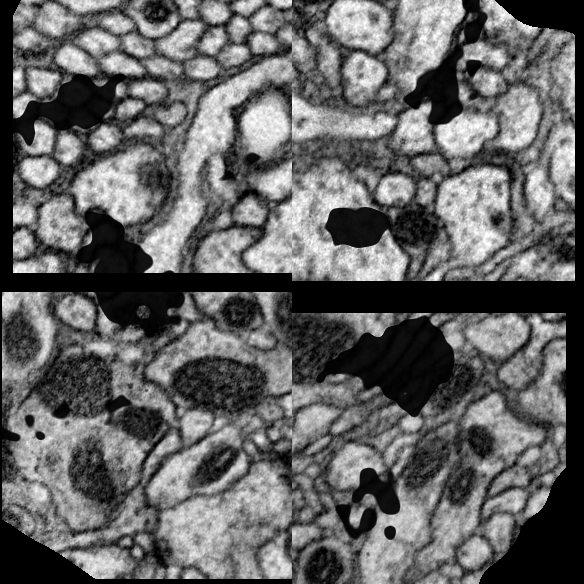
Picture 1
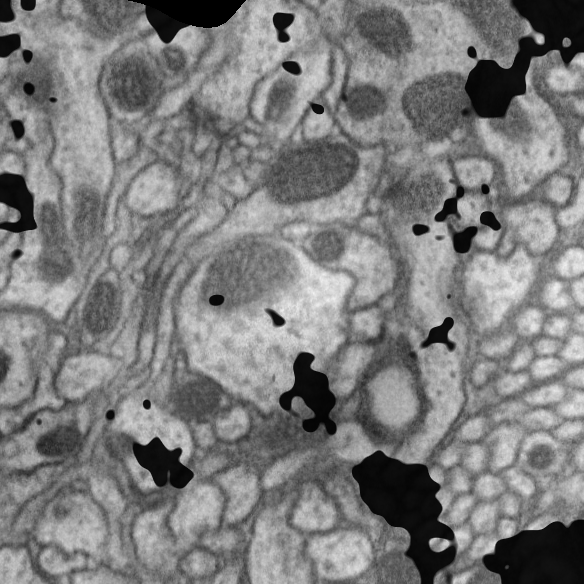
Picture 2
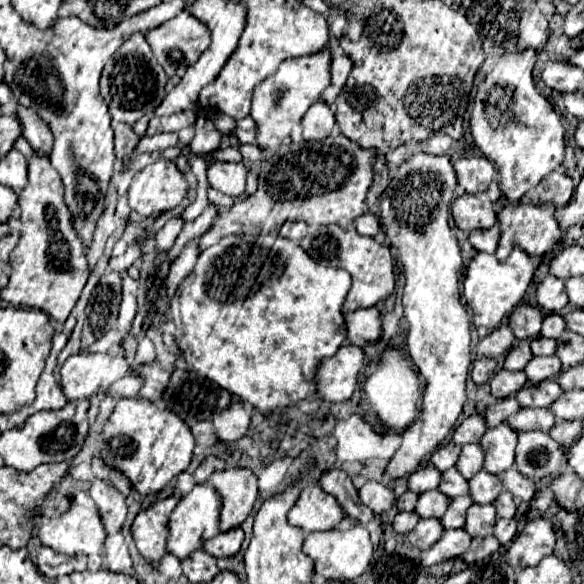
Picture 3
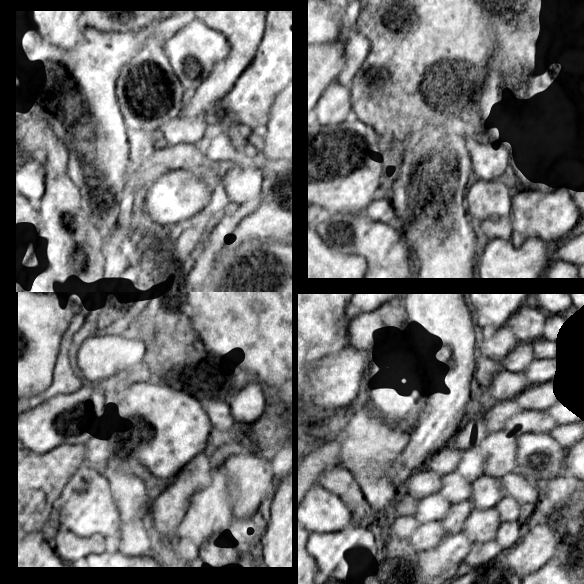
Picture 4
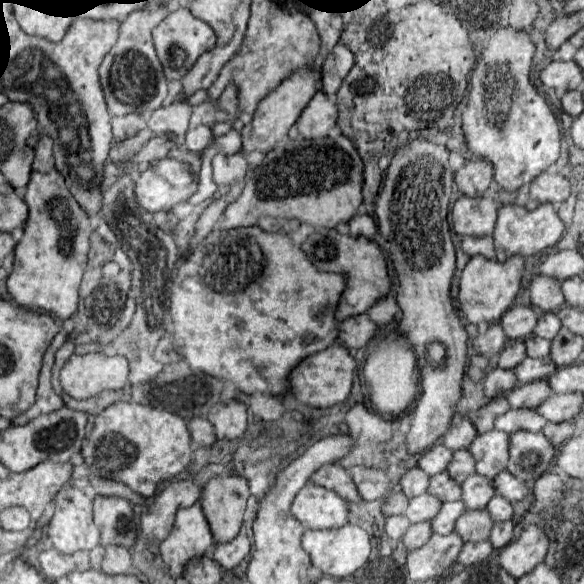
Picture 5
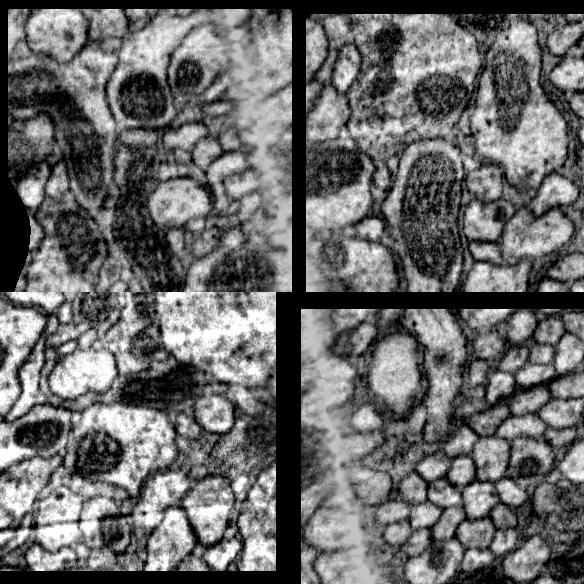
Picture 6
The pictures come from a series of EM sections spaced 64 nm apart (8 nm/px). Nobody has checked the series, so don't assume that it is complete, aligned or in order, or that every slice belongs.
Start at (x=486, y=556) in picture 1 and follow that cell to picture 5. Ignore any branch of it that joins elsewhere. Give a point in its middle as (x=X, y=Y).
(x=18, y=171)

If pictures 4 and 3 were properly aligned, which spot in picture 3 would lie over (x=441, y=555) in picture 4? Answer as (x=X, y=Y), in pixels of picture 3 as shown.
(x=436, y=553)

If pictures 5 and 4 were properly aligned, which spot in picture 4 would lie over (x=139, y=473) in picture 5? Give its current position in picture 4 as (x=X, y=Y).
(x=156, y=455)

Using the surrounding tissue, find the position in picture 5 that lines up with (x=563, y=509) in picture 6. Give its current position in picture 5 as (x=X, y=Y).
(x=558, y=504)

